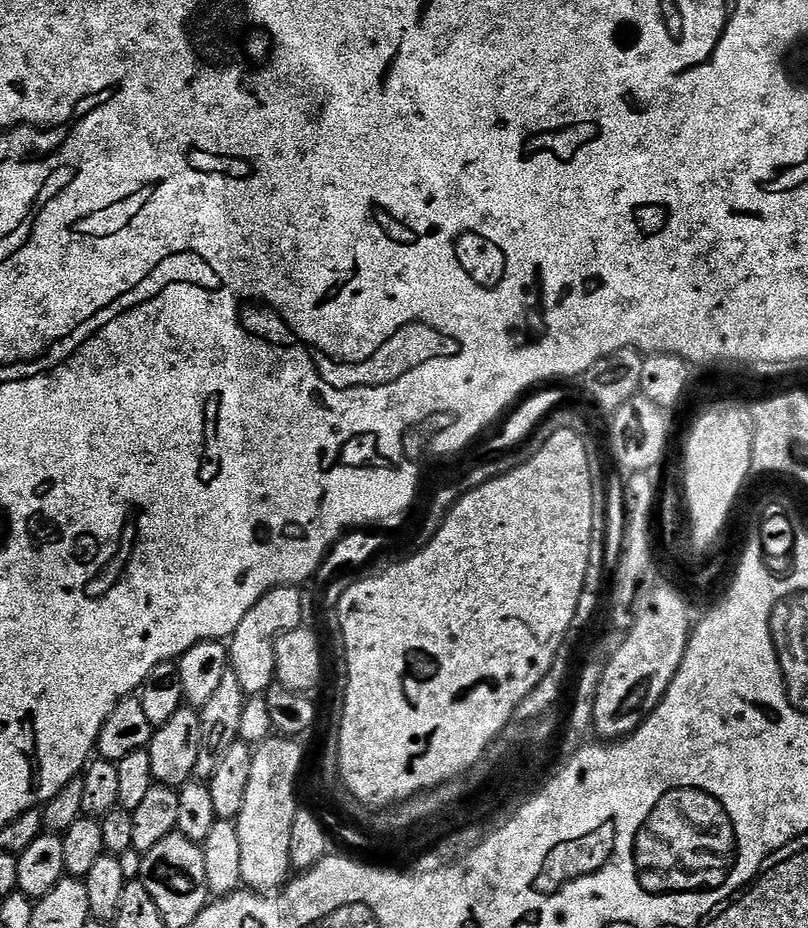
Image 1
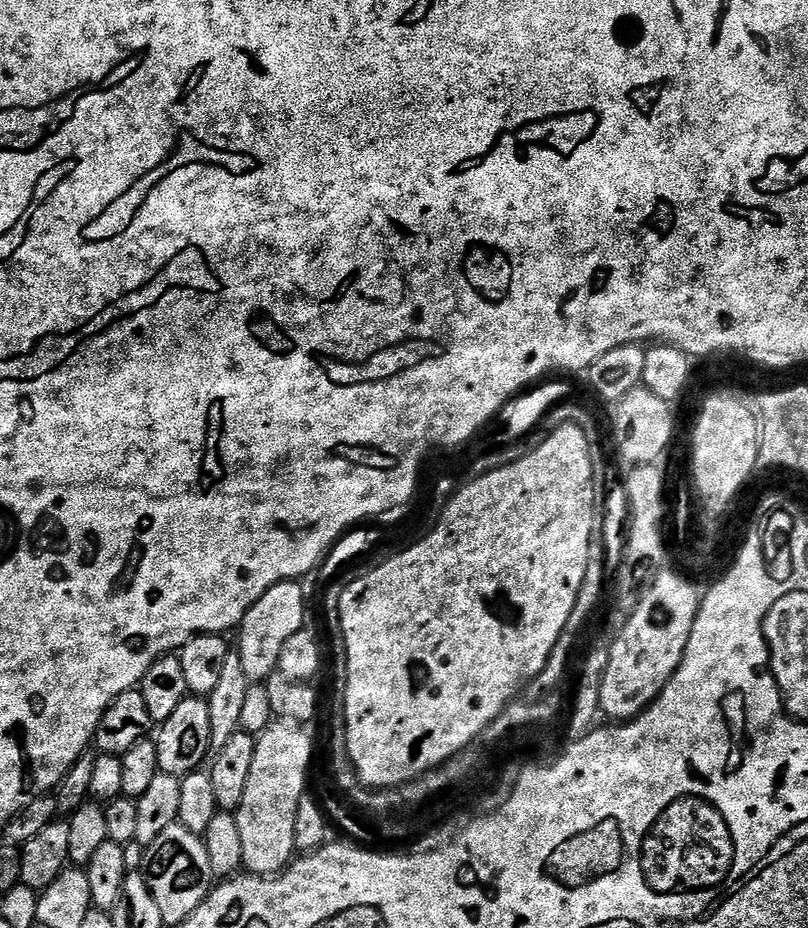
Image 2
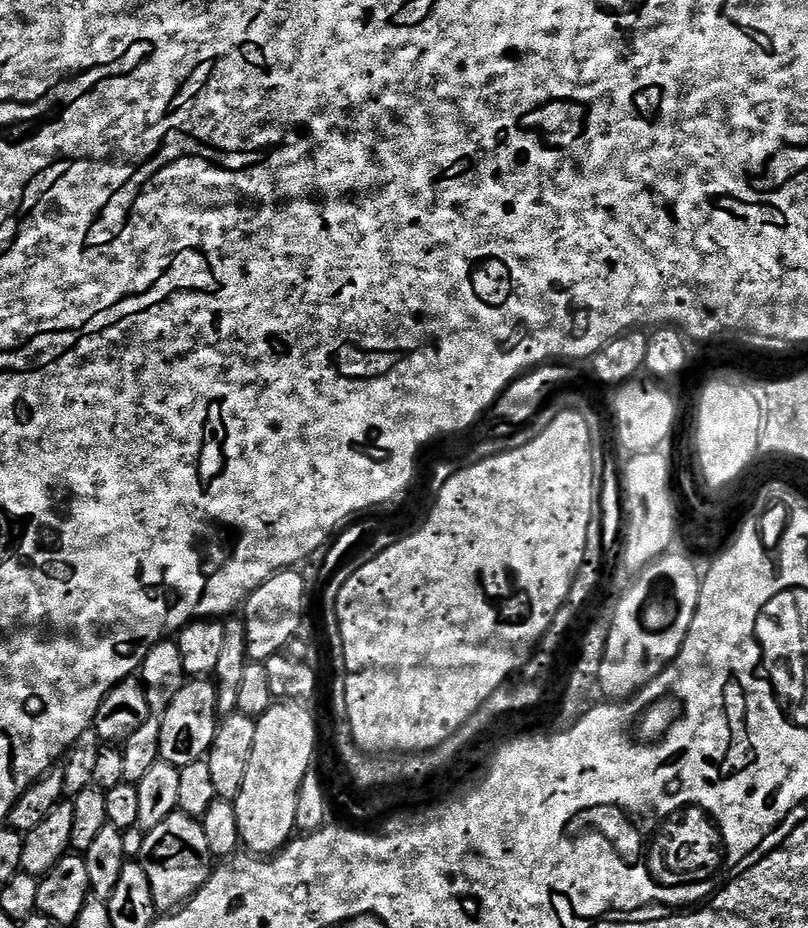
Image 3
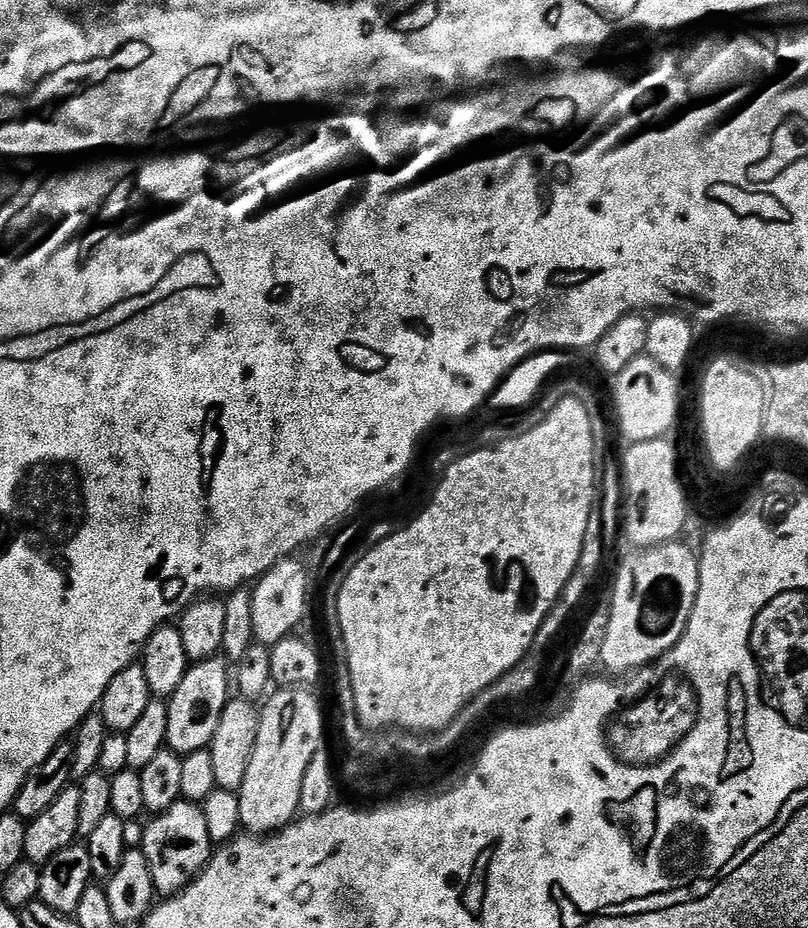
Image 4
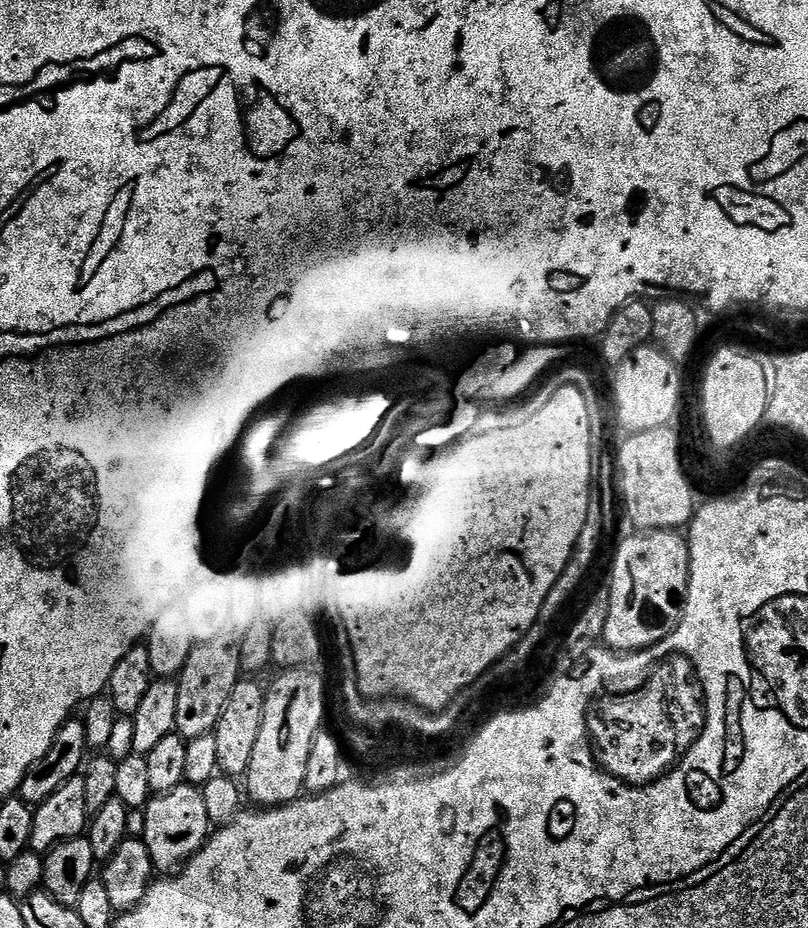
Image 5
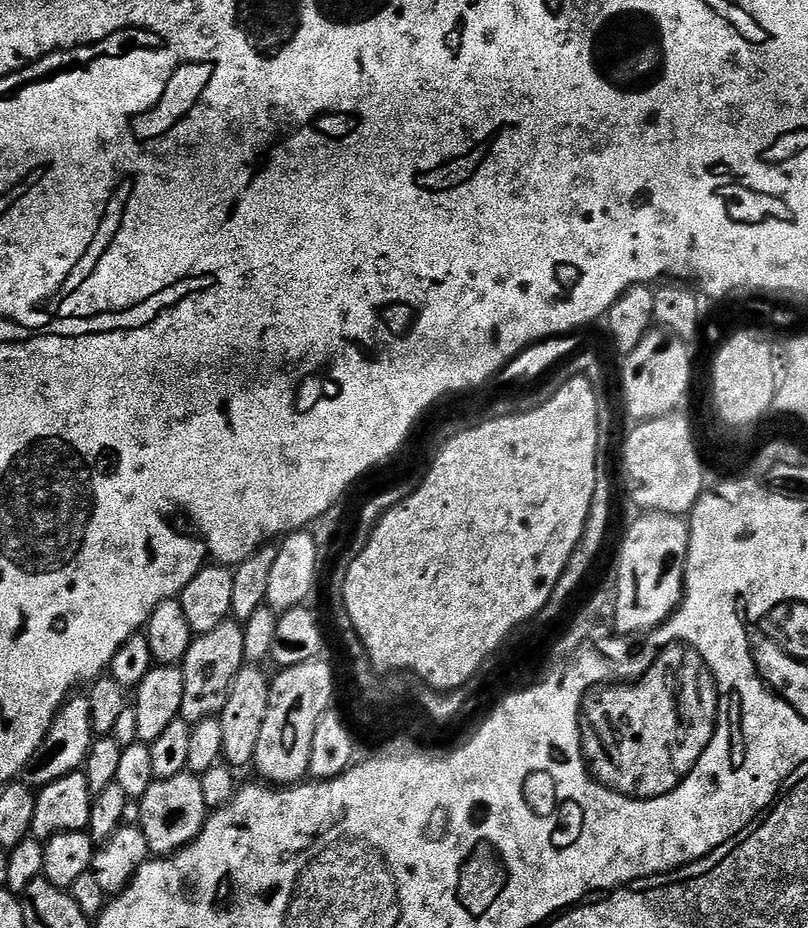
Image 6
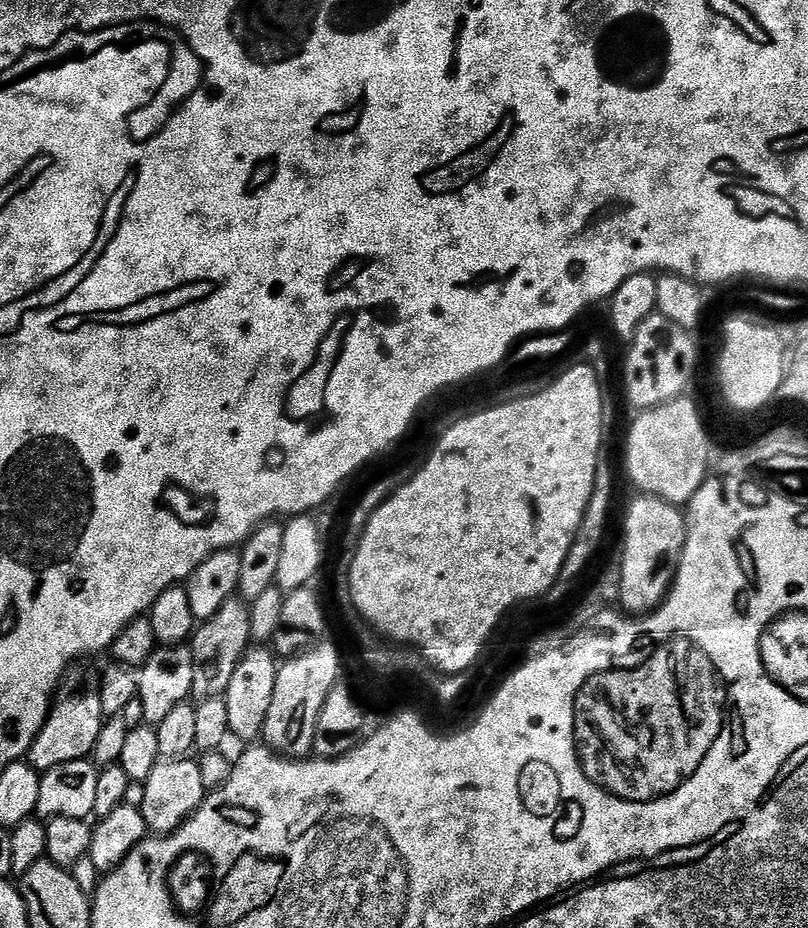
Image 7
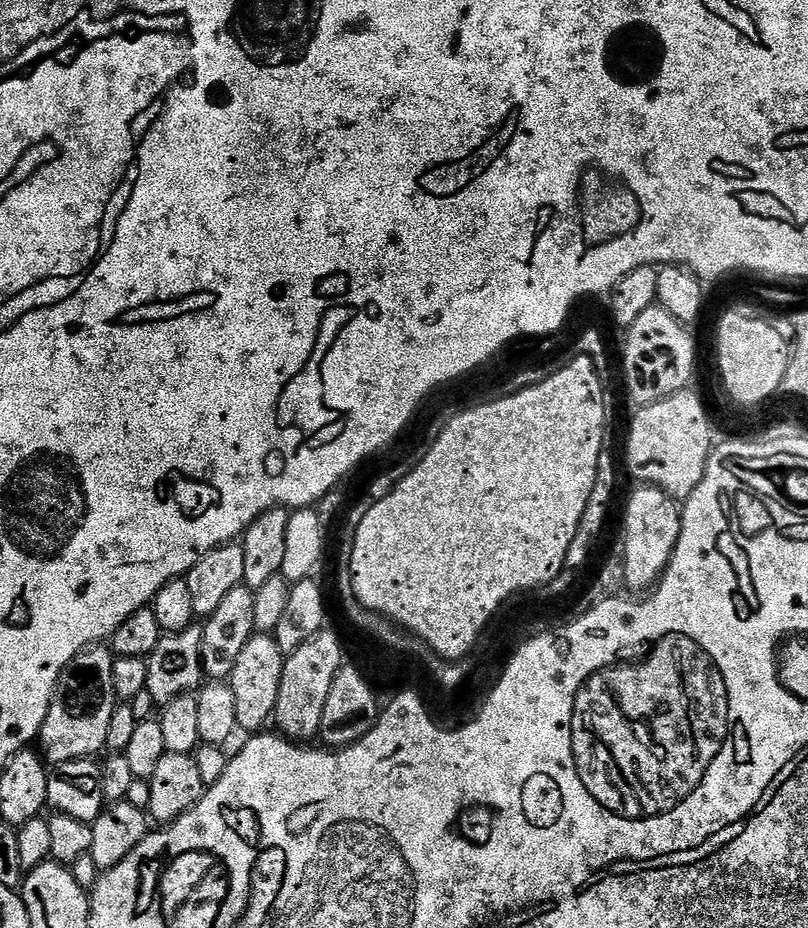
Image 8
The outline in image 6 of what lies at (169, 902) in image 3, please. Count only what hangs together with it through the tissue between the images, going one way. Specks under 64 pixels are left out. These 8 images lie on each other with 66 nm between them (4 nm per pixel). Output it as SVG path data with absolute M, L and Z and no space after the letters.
M187 770L174 774L174 778L153 780L150 790L146 790L146 794L139 797L139 802L139 827L143 828L146 834L149 853L156 858L167 858L174 852L181 852L190 842L194 842L194 838L198 838L210 815L206 797L202 794L200 776Z

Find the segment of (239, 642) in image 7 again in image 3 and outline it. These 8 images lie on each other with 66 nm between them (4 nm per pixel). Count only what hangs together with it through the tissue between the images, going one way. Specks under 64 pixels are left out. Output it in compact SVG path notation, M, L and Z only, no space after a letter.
M208 678L189 679L182 690L178 690L174 702L170 702L170 706L159 717L160 758L179 769L190 766L190 762L205 759L212 749L220 715L217 685Z

